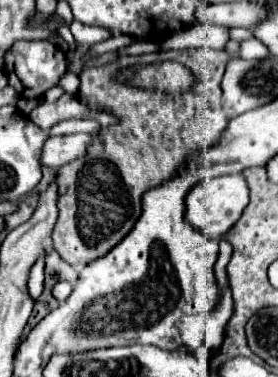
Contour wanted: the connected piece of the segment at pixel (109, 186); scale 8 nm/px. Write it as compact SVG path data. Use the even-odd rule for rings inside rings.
M186 49L186 51L158 51L158 53L148 53L148 55L120 55L116 61L100 65L100 67L84 67L80 73L80 101L96 107L100 111L106 111L118 119L118 123L100 127L98 131L92 133L94 141L88 145L86 153L68 165L62 165L56 171L56 185L58 185L58 221L52 231L52 241L54 249L60 253L60 257L70 263L72 267L82 267L90 263L94 257L102 257L108 253L126 233L132 229L134 221L140 215L140 199L142 193L148 189L154 189L156 185L162 185L168 181L176 169L184 163L184 159L196 151L196 149L206 149L208 145L214 145L226 129L228 119L222 115L222 89L220 81L224 75L226 61L232 55L224 51L214 51L214 49ZM164 59L174 59L198 73L202 77L202 85L194 89L194 93L186 93L182 101L162 101L162 97L150 97L150 93L142 93L138 89L126 89L124 85L118 85L114 81L114 73L118 67L134 65L134 63L154 63L154 61L164 61Z

